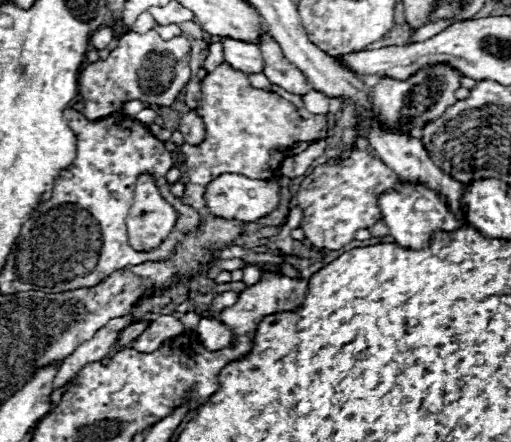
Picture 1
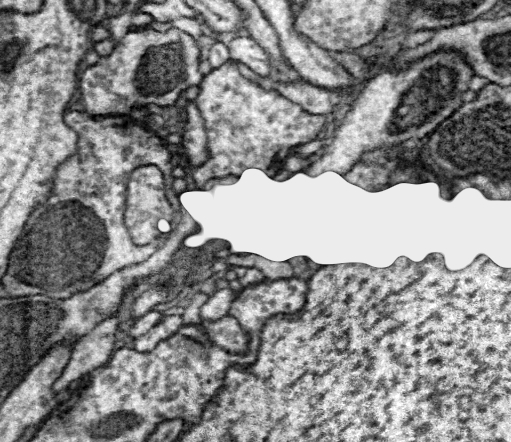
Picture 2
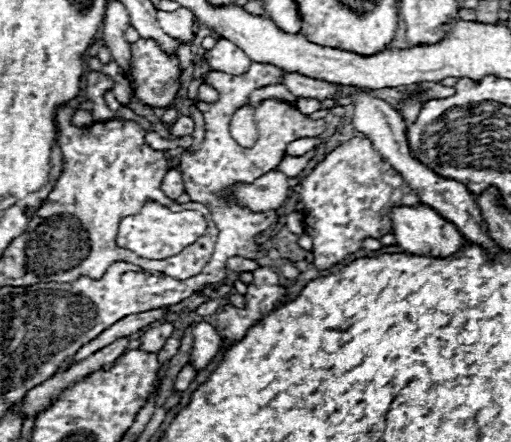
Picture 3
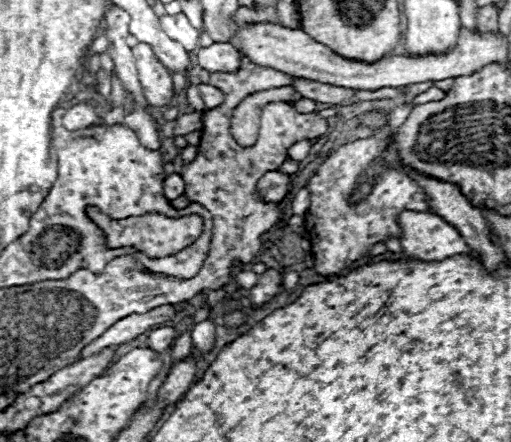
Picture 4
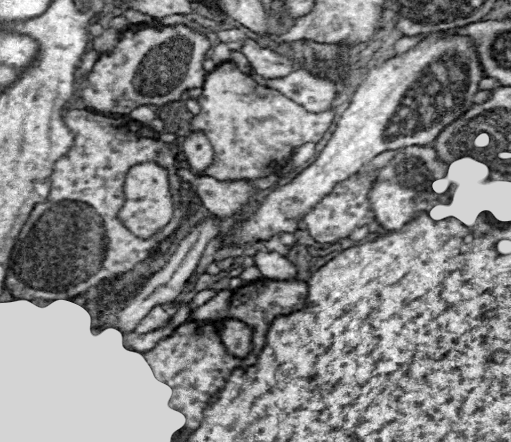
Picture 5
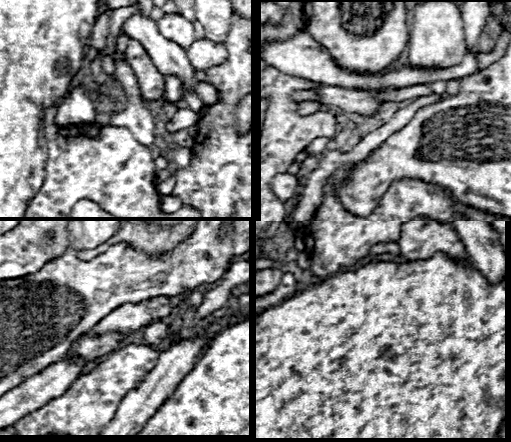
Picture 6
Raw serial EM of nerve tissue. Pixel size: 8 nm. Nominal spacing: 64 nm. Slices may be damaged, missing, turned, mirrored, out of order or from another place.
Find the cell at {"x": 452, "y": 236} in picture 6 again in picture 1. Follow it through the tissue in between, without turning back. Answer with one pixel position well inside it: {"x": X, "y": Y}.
{"x": 411, "y": 225}

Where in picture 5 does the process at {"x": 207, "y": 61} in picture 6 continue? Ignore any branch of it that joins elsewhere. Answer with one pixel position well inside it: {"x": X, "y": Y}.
{"x": 264, "y": 61}

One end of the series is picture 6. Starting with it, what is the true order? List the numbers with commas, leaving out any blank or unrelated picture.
6, 4, 3, 1, 2, 5

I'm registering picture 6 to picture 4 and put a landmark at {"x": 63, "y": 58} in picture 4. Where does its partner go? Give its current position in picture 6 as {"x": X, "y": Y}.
{"x": 58, "y": 53}

